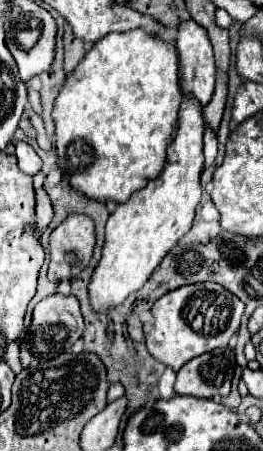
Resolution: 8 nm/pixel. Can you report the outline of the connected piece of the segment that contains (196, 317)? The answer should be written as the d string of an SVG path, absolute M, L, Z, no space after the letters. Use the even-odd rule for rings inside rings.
M192 283L162 295L152 307L152 321L144 323L146 347L154 359L178 371L190 359L210 353L218 347L228 347L232 335L238 333L244 303L220 287L218 283Z

